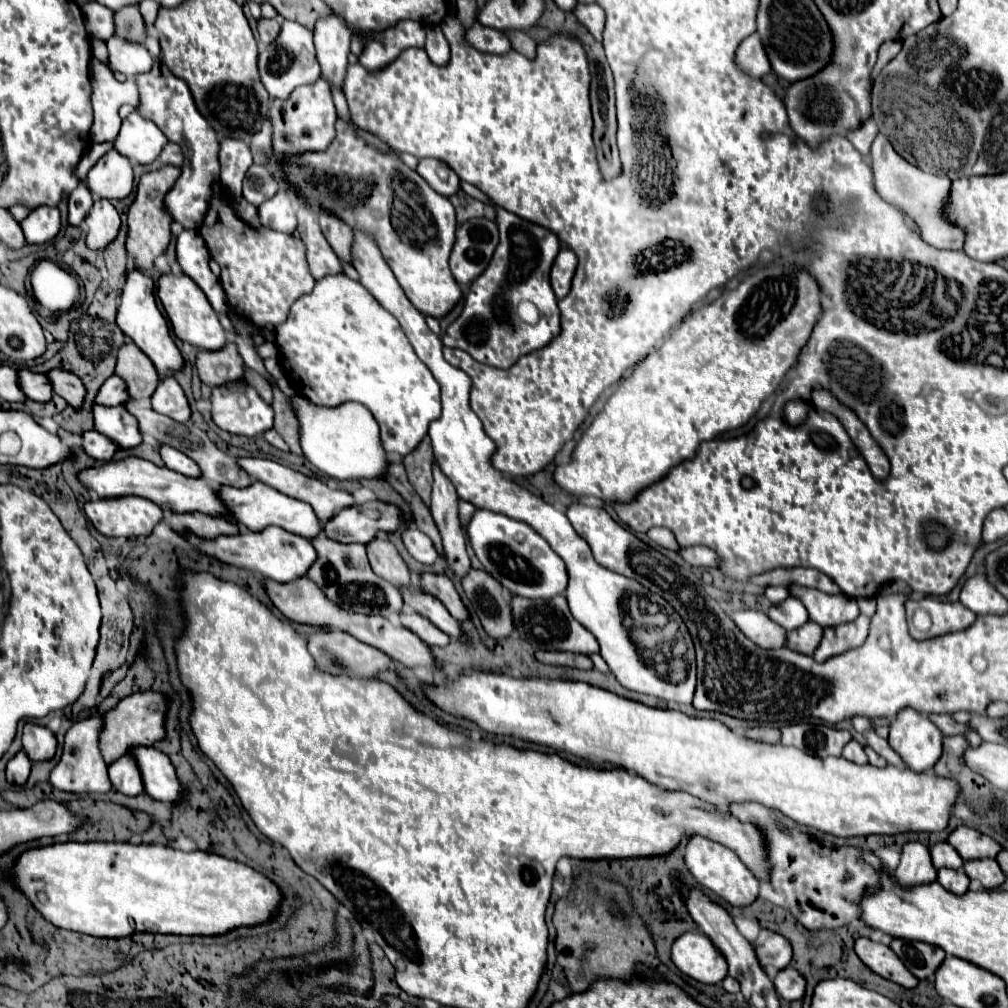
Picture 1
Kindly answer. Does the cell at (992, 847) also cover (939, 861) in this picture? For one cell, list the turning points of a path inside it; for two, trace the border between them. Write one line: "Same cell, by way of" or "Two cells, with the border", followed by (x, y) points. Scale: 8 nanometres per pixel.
Two cells, with the border (947, 842), (953, 844), (953, 847), (955, 847), (957, 853), (961, 855), (964, 862)

